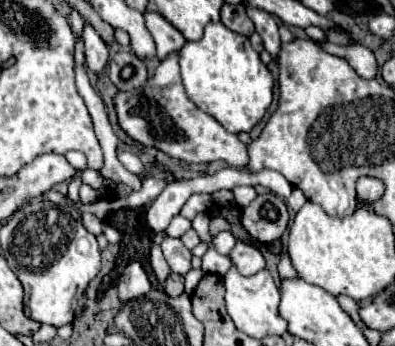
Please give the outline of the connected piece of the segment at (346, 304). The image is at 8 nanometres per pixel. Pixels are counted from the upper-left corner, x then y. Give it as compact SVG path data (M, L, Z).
M338 295L336 297L338 299L338 303L340 303L340 307L358 323L358 303L354 301L354 299L350 299L350 297L346 297L346 295Z

